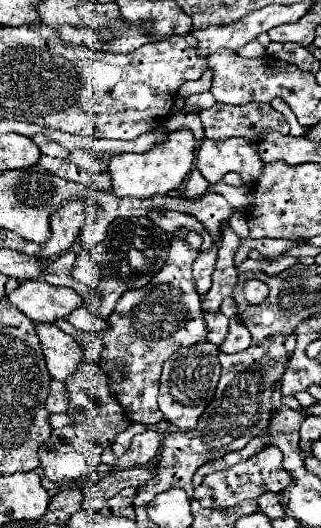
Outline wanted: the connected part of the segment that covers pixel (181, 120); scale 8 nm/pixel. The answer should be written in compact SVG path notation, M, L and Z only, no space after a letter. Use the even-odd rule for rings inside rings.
M181 110L181 112L173 114L173 116L165 122L165 128L167 128L167 130L177 130L179 126L187 126L187 128L195 134L197 142L203 142L203 126L201 126L199 114L191 112L191 110Z

